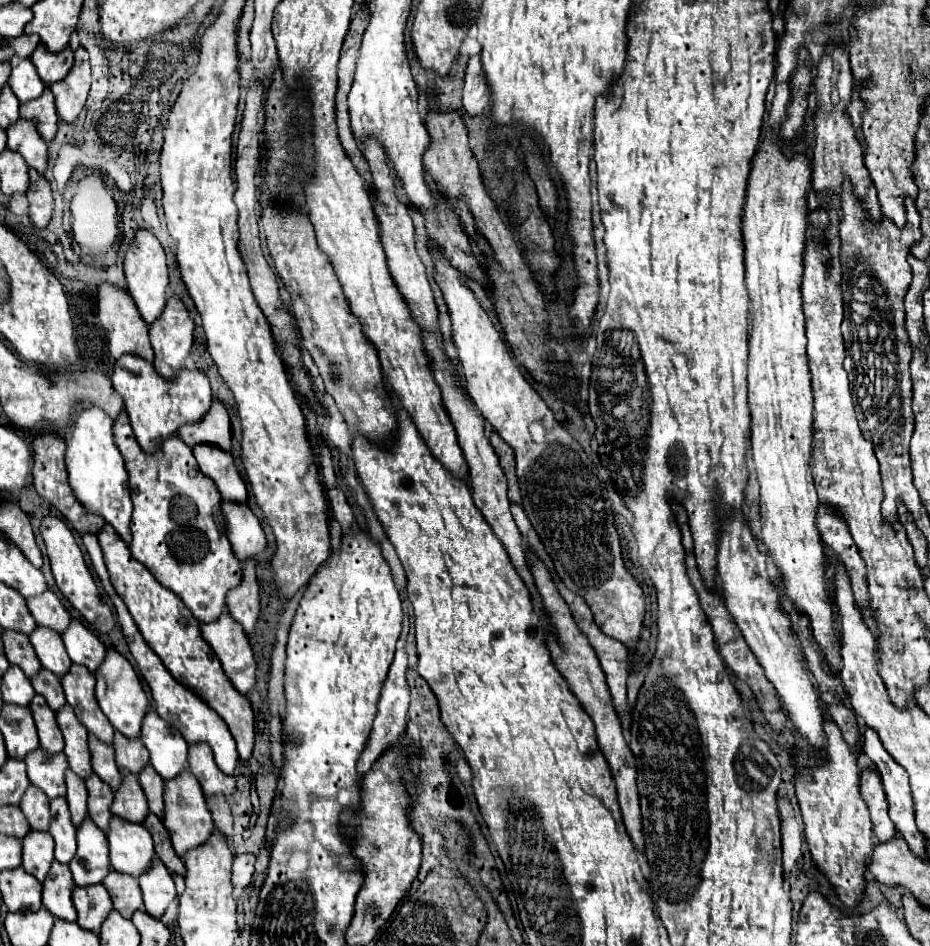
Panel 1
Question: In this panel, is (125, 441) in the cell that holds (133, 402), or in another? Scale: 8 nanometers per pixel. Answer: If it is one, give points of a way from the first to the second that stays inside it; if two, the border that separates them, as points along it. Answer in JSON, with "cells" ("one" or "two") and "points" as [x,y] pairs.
{"cells":"two","points":[[124,409],[128,413],[138,444],[147,453],[155,453],[160,448],[161,443],[166,441],[166,438],[173,437],[174,434],[178,433]]}

